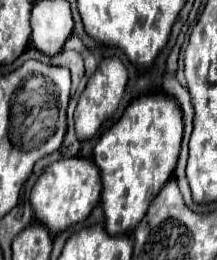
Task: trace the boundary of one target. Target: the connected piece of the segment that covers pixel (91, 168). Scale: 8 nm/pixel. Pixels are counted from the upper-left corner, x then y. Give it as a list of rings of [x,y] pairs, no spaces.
[[[79,156],[63,158],[47,166],[43,174],[37,178],[29,196],[33,214],[53,236],[67,230],[69,226],[85,220],[99,202],[99,192],[101,192],[99,180],[101,180],[99,168],[95,168],[95,164],[87,158],[79,158]]]

